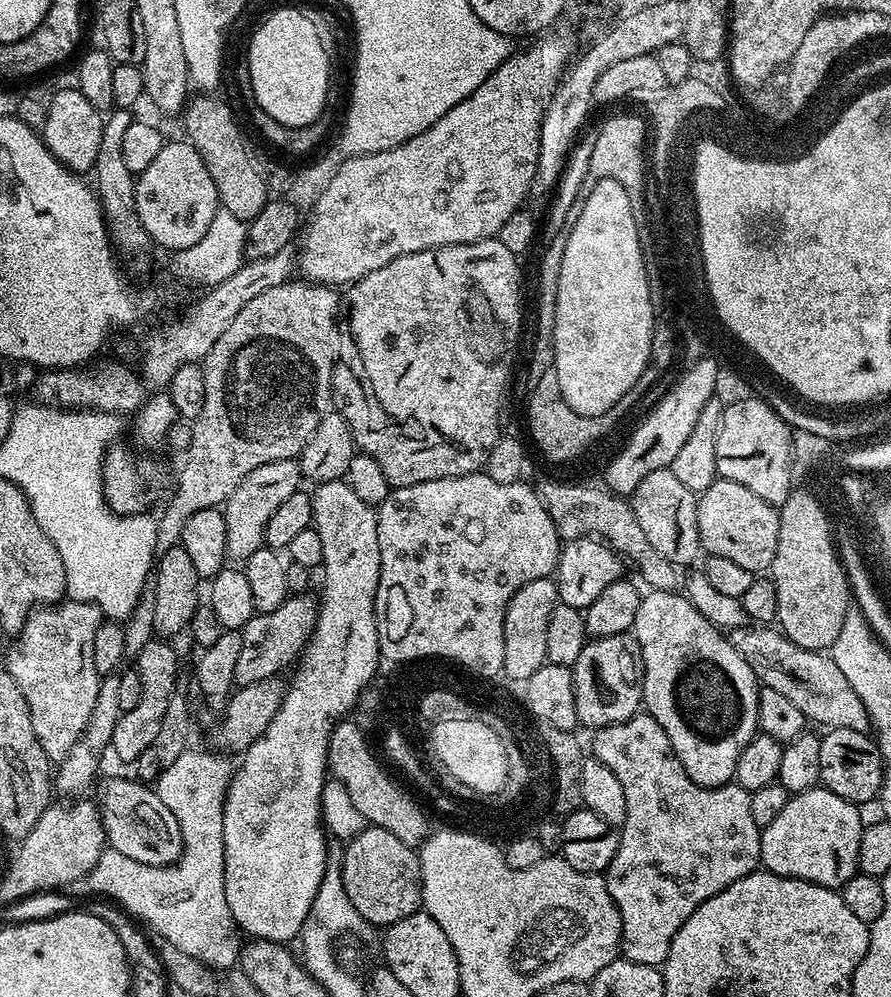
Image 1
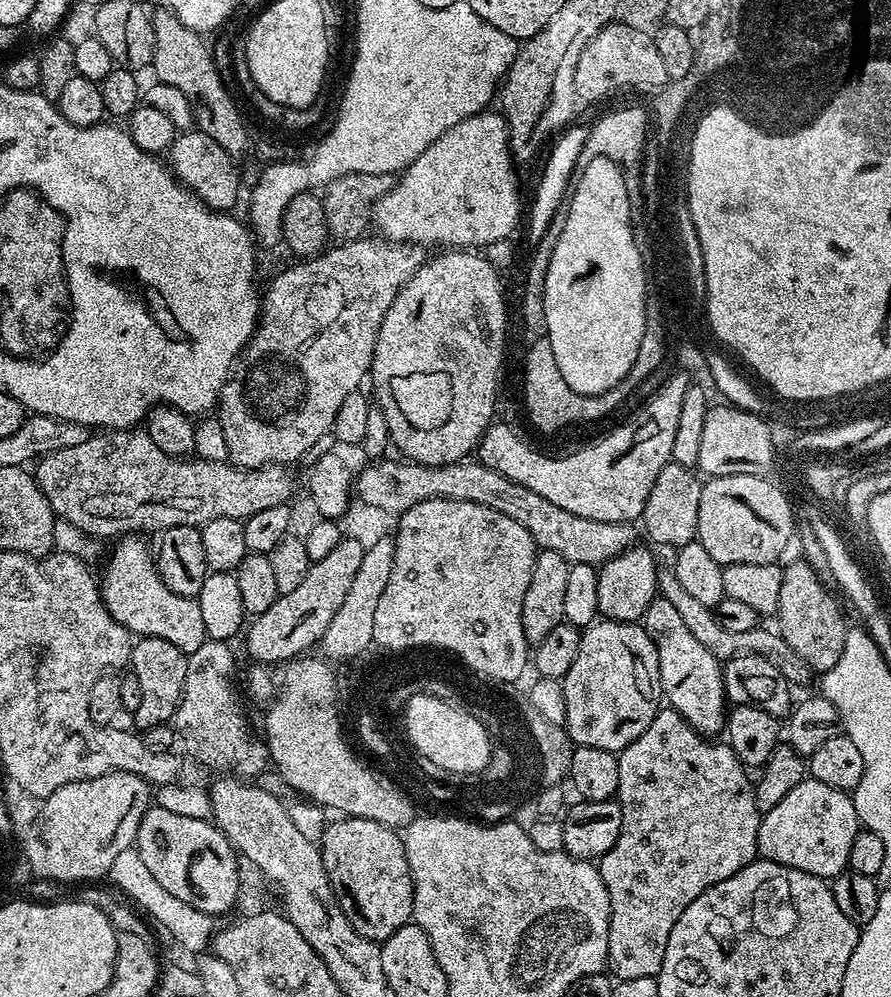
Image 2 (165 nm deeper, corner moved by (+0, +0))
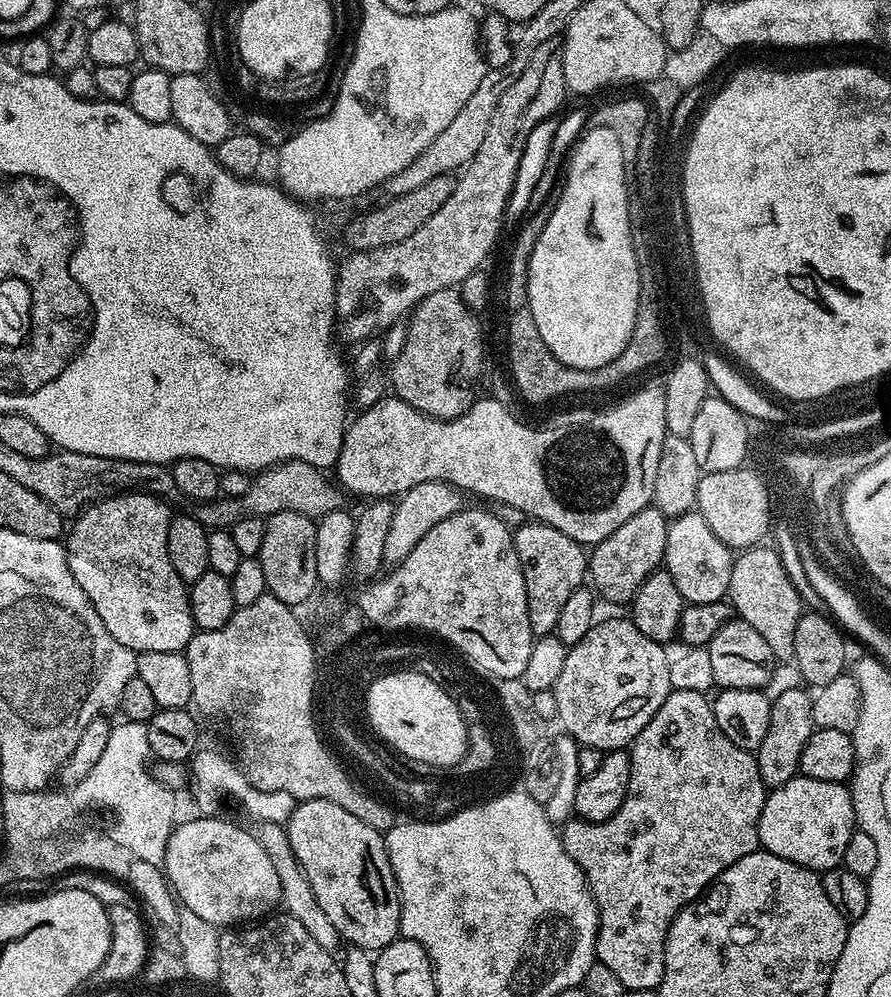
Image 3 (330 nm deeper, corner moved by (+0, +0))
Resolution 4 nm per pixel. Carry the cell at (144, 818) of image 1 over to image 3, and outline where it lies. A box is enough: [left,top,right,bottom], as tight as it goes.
[162,816,281,928]

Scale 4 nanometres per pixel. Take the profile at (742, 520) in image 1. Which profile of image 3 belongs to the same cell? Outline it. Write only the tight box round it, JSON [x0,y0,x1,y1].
[696,466,769,550]

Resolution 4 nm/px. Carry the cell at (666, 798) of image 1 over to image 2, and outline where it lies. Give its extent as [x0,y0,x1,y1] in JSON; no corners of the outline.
[598,706,762,981]

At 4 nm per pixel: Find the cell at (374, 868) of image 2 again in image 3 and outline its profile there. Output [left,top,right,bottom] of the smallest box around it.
[286,800,400,954]

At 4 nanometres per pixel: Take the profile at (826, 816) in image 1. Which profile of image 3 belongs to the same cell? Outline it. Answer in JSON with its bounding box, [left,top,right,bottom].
[758,774,857,874]

